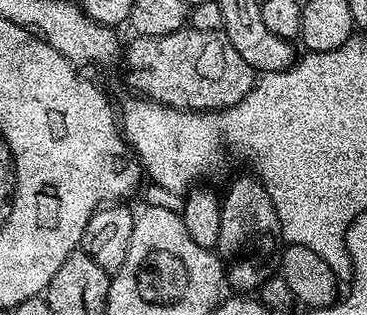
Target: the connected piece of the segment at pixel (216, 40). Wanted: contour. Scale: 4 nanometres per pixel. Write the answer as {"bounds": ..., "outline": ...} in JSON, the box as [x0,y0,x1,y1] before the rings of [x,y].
{"bounds":[125,28,256,112],"outline":[[[187,28],[177,30],[168,36],[156,36],[155,38],[135,37],[130,47],[125,47],[126,70],[130,73],[130,82],[135,86],[139,95],[151,98],[165,106],[177,106],[180,110],[196,110],[199,112],[217,112],[234,106],[256,84],[256,71],[232,48],[232,40],[223,34],[221,30],[204,32]]]}

